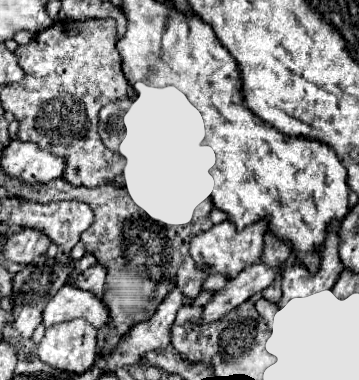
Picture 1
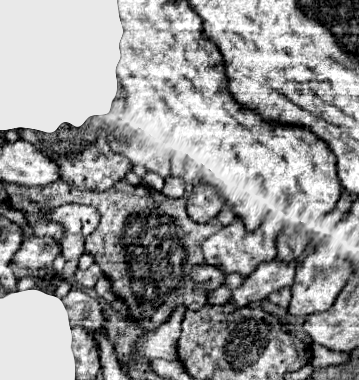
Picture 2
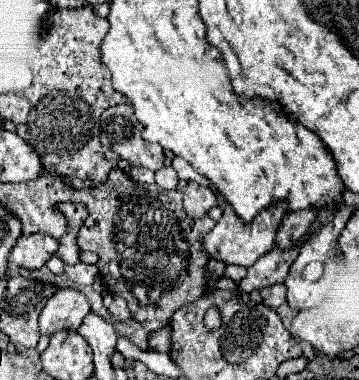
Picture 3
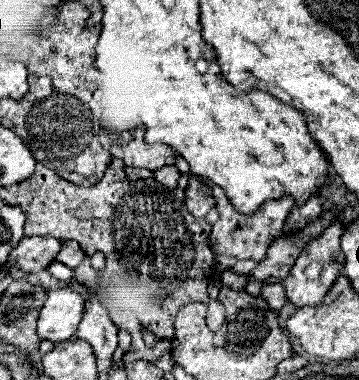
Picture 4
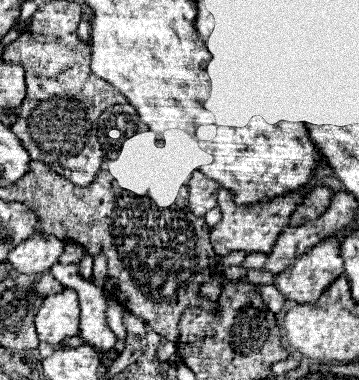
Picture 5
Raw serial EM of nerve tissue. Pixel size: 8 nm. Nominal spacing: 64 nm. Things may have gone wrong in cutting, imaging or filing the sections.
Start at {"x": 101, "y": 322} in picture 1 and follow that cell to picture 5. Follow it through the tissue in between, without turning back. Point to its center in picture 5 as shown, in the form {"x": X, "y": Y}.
{"x": 58, "y": 319}

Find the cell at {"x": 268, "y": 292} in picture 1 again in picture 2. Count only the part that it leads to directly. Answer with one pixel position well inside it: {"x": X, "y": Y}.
{"x": 282, "y": 298}

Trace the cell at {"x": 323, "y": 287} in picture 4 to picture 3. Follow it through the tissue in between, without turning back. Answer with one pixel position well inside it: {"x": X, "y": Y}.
{"x": 313, "y": 275}

